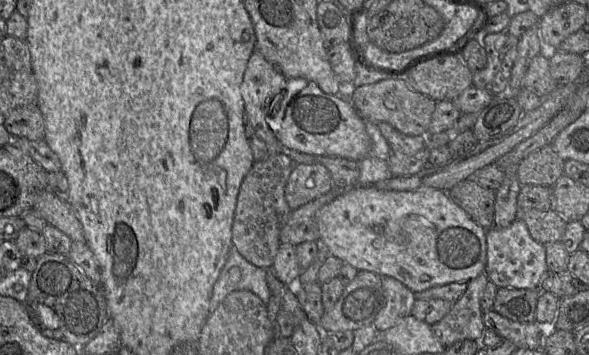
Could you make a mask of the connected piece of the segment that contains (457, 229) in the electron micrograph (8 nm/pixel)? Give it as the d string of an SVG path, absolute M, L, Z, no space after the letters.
M356 185L323 206L316 220L320 241L333 256L357 270L395 278L413 292L452 282L469 282L486 269L487 230L458 206L448 192L439 189L420 187L412 191L390 191L374 185Z

